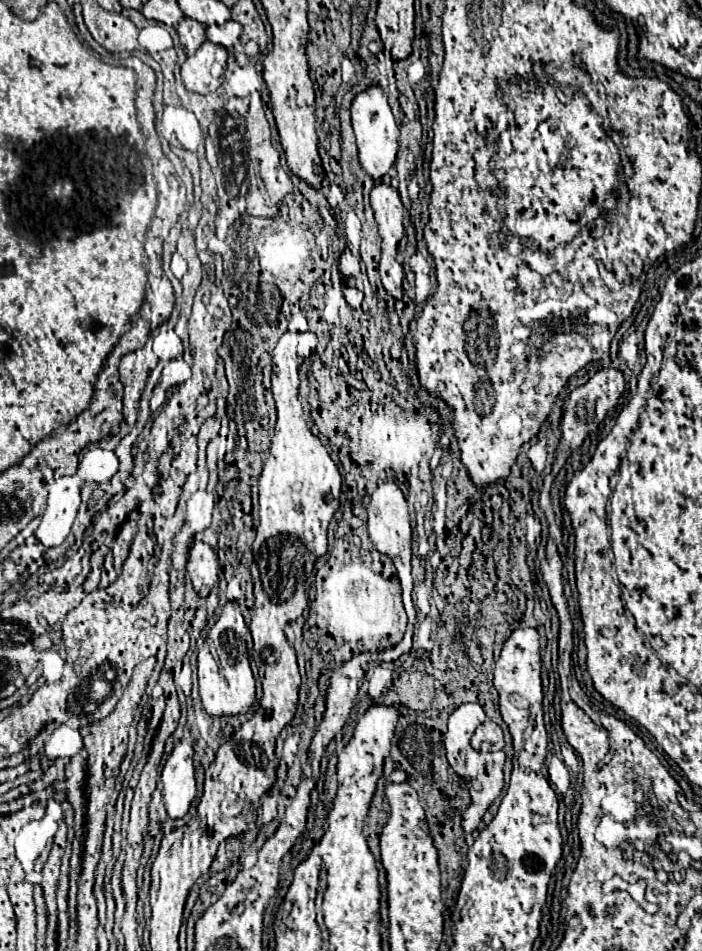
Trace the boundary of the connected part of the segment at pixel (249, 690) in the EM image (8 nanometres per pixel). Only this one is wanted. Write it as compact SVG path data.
M228 603L222 609L222 615L210 629L200 653L198 653L198 687L200 699L208 715L226 717L226 715L240 715L246 713L254 699L254 675L248 661L246 649L246 633L248 627L236 603Z

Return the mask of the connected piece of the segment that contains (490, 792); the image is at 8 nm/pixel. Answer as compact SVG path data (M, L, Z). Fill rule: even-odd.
M464 703L449 716L448 731L446 731L446 739L444 739L448 763L460 777L466 779L466 785L472 795L472 805L466 809L466 815L464 815L464 829L468 833L472 833L478 827L482 815L486 813L490 803L500 795L500 791L504 787L502 767L506 761L506 755L502 751L500 753L476 753L476 749L472 749L472 745L470 745L470 737L472 737L474 729L484 721L486 721L486 713L478 703Z

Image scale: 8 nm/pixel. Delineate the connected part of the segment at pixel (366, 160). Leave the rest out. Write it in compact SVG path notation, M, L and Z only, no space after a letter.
M378 85L368 87L366 91L356 95L356 99L352 101L352 125L354 125L354 133L356 133L356 143L358 143L362 169L372 179L384 177L390 171L390 167L394 165L394 161L396 161L398 125L394 121L392 109L388 105L388 97L384 95L382 87L378 87Z

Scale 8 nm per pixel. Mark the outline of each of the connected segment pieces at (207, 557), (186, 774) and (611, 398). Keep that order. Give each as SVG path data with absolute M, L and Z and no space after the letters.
M194 541L190 545L190 553L188 553L188 565L186 571L192 579L194 591L200 597L206 597L210 593L210 589L218 583L220 579L220 565L218 565L218 557L216 551L202 543L202 541Z
M180 741L162 770L162 801L166 805L168 817L172 819L182 819L196 797L192 757L192 745L188 741Z
M600 369L590 381L574 389L566 401L564 417L562 417L562 441L582 441L598 429L598 425L604 421L606 413L618 403L620 395L624 393L624 377L618 369Z

